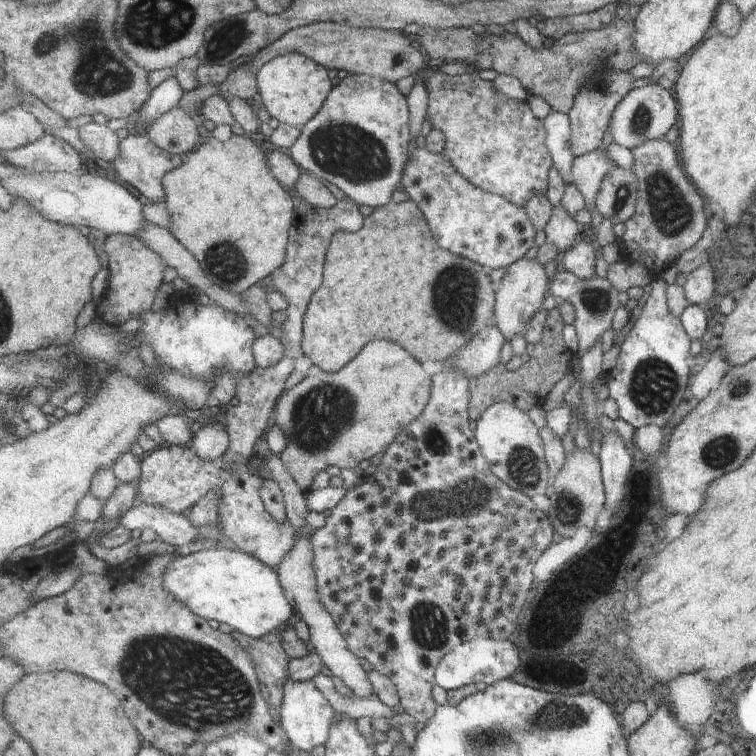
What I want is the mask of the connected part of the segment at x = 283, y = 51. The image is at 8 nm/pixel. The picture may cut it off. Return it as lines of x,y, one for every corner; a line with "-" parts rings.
331,22
314,23
290,31
277,43
266,47
255,58
241,65
249,65
256,73
269,60
300,53
327,69
344,70
350,75
370,75
395,84
401,78
407,78
409,70
424,70
421,48
413,48
413,42
404,35
403,32
388,29
354,28

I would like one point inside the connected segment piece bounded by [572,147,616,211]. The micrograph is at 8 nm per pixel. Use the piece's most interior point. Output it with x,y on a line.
589,171

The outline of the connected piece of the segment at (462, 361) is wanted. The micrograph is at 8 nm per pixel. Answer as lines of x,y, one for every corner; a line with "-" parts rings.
489,326
456,353
455,366
461,369
468,379
471,376
482,376
500,363
499,358
505,342
501,330
496,326

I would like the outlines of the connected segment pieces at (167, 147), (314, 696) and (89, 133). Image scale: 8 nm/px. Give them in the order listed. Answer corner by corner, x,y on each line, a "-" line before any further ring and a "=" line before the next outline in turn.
178,107
155,122
155,125
149,128
147,136
162,150
185,156
203,141
197,130
199,123
189,112
=
288,679
284,685
284,698
281,708
280,722
288,735
291,745
309,755
320,754
323,746
328,744
332,721
336,716
331,702
323,696
323,692
311,681
295,681
=
85,124
78,129
79,138
96,159
111,163
120,156
120,142
117,134
105,125

